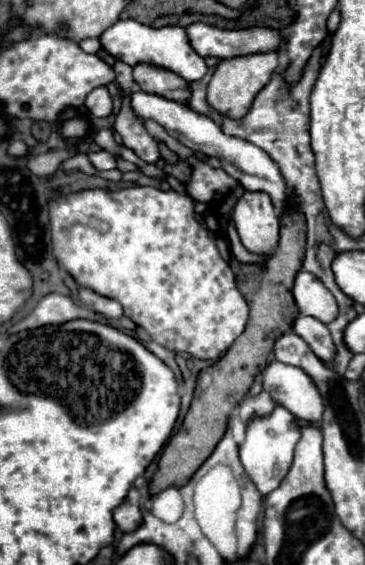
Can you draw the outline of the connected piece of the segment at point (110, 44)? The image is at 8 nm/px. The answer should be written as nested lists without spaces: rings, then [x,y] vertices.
[[[125,19],[125,21],[117,21],[109,29],[105,29],[103,35],[99,37],[99,41],[101,41],[101,47],[109,55],[113,55],[119,61],[129,63],[131,67],[137,65],[137,63],[151,63],[151,65],[157,65],[157,67],[163,67],[163,69],[169,69],[169,71],[177,73],[187,83],[197,83],[207,73],[205,59],[199,57],[193,51],[183,27],[161,27],[161,29],[155,29],[155,27],[141,25],[141,23],[133,21],[133,19]]]

